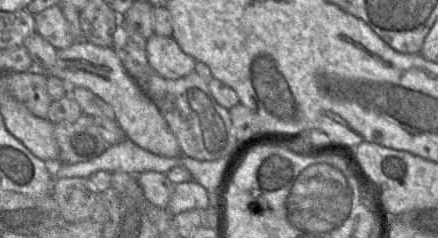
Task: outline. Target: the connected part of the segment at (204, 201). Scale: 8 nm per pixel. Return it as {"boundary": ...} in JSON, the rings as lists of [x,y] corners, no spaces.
{"boundary":[[[195,181],[182,182],[173,186],[167,209],[172,215],[198,209],[205,211],[209,206],[209,193]]]}

